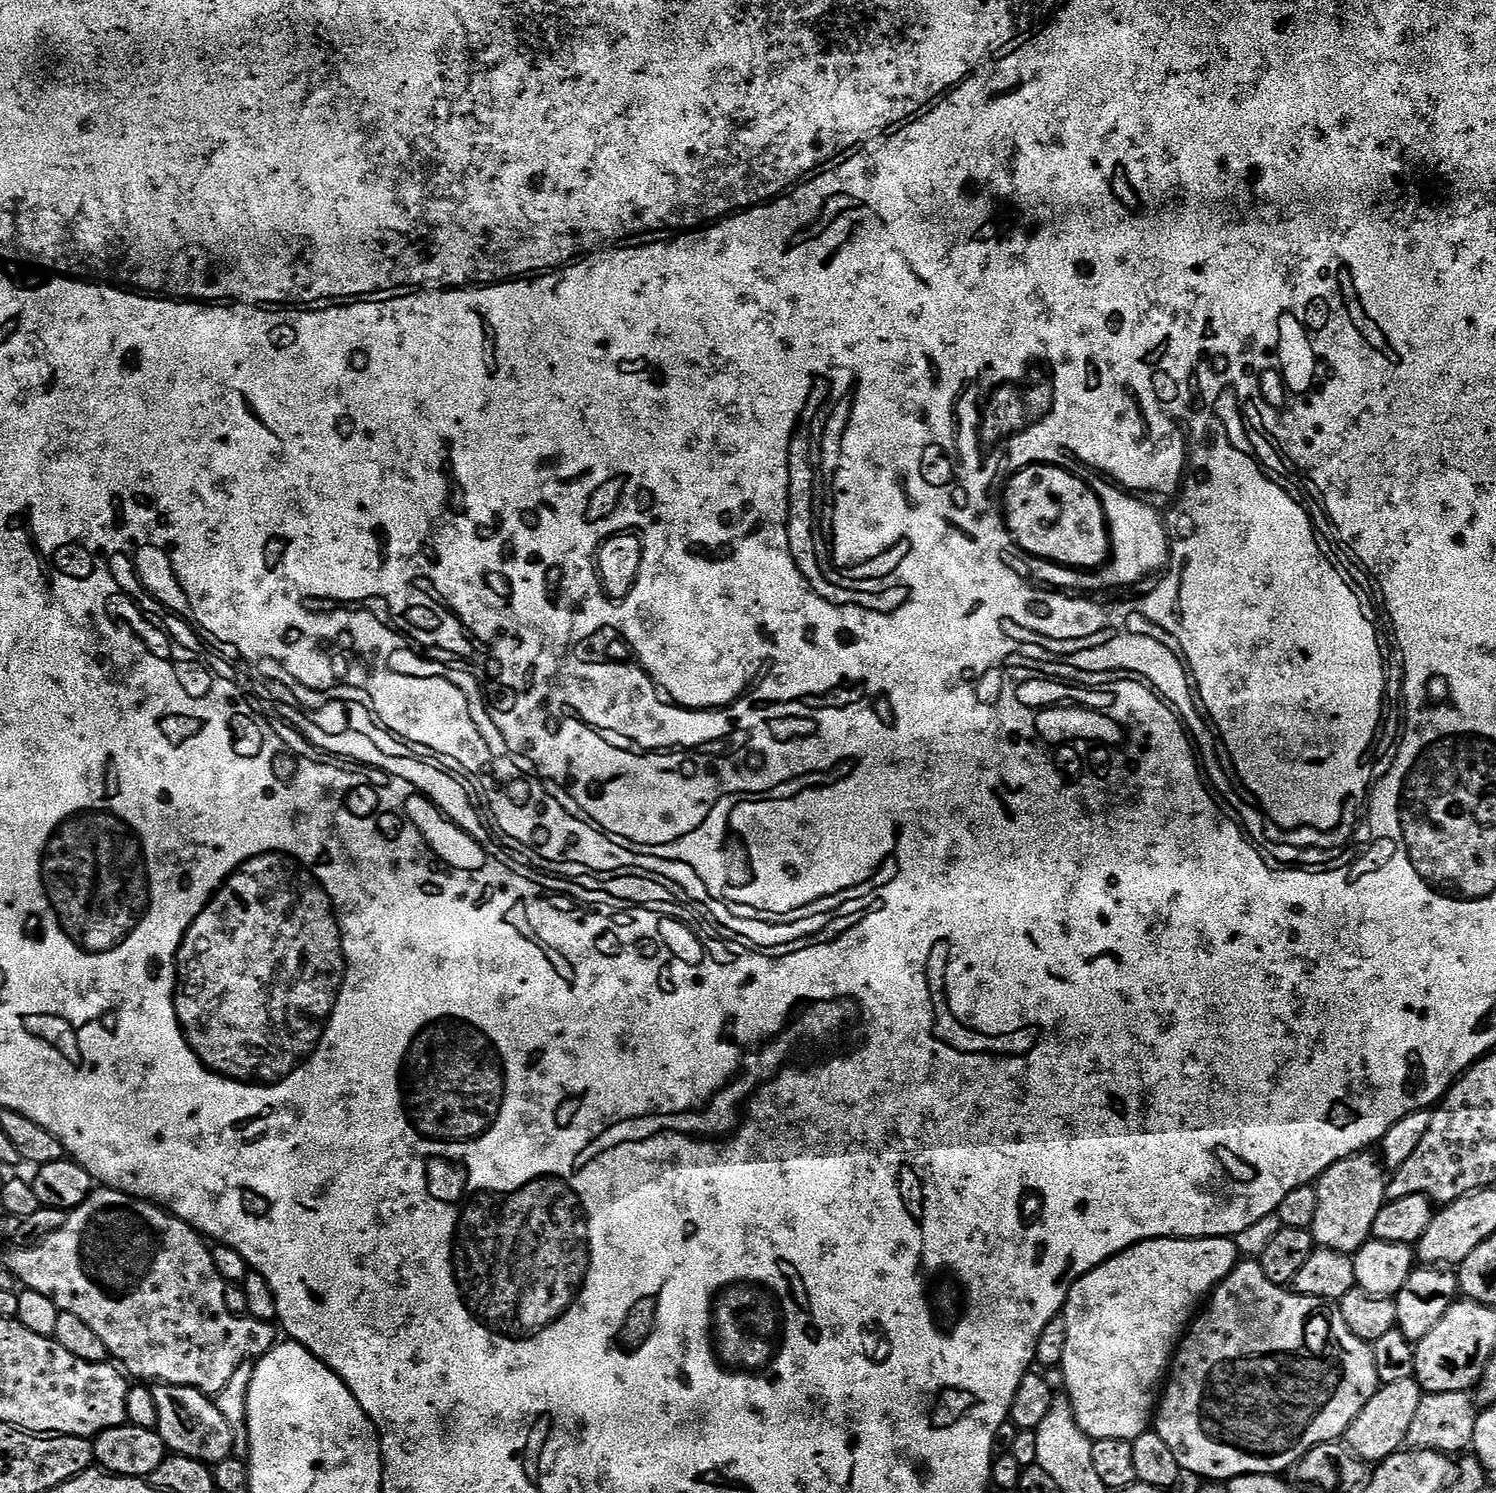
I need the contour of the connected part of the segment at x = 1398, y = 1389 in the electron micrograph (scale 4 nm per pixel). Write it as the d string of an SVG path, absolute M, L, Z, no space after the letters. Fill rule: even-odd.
M1414 1378L1403 1382L1390 1382L1377 1388L1374 1398L1362 1406L1358 1418L1354 1418L1346 1433L1346 1447L1357 1460L1376 1466L1392 1457L1395 1452L1405 1447L1405 1440L1410 1431L1410 1424L1417 1413L1422 1395L1420 1383Z

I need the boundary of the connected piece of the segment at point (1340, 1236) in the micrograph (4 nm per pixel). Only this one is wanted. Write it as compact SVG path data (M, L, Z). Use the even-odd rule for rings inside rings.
M1365 1150L1342 1158L1322 1173L1319 1180L1315 1181L1314 1187L1318 1194L1318 1210L1314 1213L1314 1222L1310 1231L1319 1247L1354 1254L1362 1245L1373 1239L1374 1218L1378 1218L1378 1210L1382 1210L1388 1195L1386 1169L1379 1155Z

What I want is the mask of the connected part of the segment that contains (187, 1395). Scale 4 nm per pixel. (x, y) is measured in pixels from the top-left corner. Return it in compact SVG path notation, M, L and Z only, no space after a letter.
M156 1384L152 1388L154 1406L158 1406L156 1428L164 1439L165 1449L178 1456L189 1456L201 1460L203 1464L214 1466L232 1455L234 1434L222 1418L215 1399L205 1396L196 1388L174 1386L173 1384Z

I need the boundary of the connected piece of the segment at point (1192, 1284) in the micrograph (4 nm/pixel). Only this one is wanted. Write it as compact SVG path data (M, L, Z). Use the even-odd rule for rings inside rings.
M1207 1236L1201 1240L1143 1240L1074 1282L1062 1313L1066 1322L1066 1354L1062 1367L1074 1418L1093 1441L1106 1438L1133 1441L1149 1431L1158 1408L1162 1381L1184 1333L1201 1305L1236 1269L1240 1259L1235 1239L1226 1236Z

